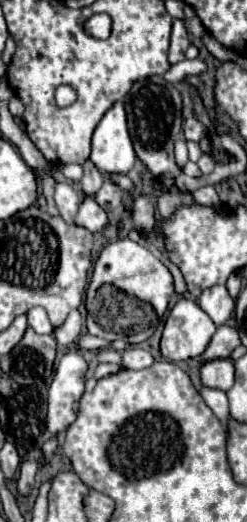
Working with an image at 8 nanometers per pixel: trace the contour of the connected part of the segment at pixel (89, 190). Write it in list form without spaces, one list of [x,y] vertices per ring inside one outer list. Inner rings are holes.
[[[87,160],[87,162],[83,164],[83,170],[85,170],[83,180],[81,180],[83,192],[85,192],[85,196],[95,198],[97,190],[99,190],[99,188],[101,188],[101,184],[103,184],[103,174],[95,168],[95,164],[93,164],[91,160]]]

